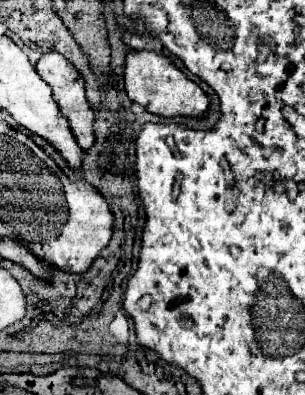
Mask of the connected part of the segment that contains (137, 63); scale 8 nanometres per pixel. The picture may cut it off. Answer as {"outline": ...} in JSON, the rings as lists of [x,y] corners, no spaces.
{"outline":[[[148,50],[128,52],[124,64],[124,80],[128,98],[158,116],[200,116],[208,108],[208,98],[204,90],[196,82],[186,78],[186,74],[180,72],[164,54]]]}

